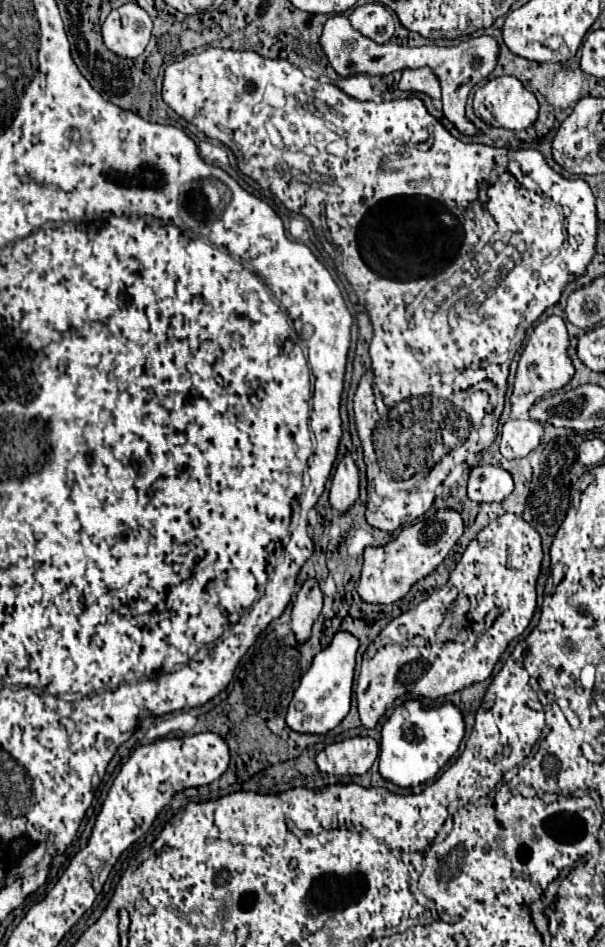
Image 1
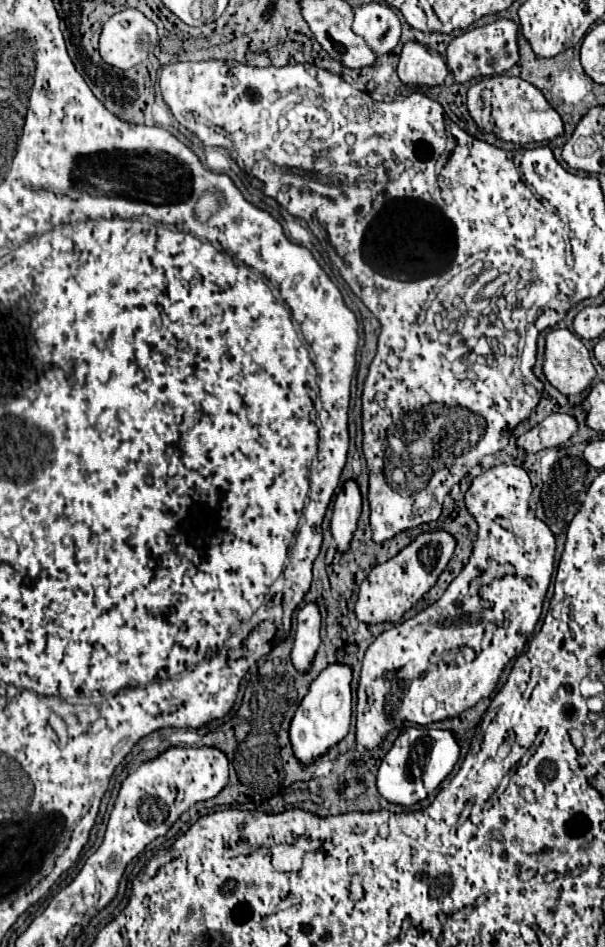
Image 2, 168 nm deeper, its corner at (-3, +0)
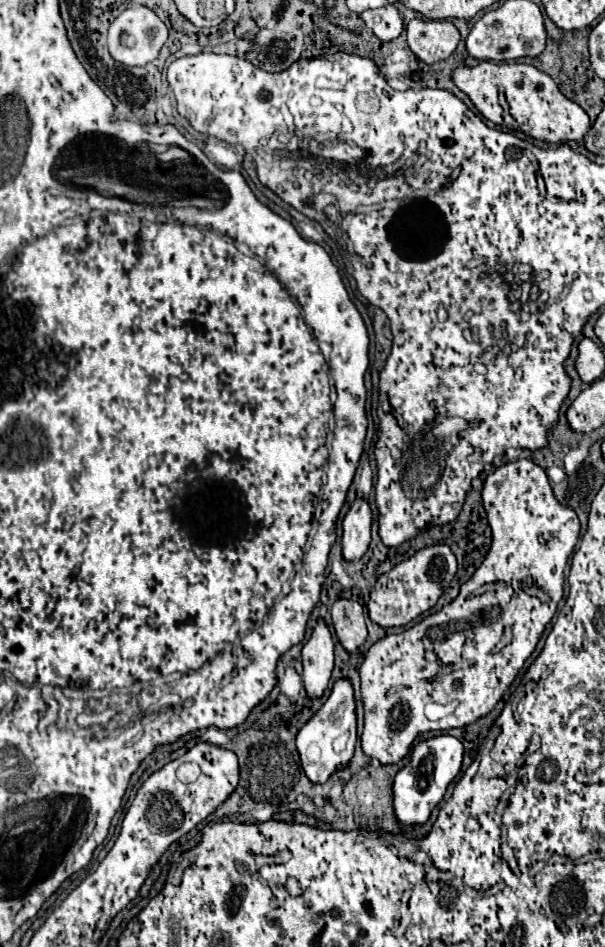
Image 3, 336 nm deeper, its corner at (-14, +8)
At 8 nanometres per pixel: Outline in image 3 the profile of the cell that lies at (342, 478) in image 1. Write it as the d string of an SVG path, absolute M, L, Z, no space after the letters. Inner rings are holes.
M354 501L350 511L344 517L344 535L342 535L342 557L346 561L358 561L368 551L372 529L372 513L366 501Z

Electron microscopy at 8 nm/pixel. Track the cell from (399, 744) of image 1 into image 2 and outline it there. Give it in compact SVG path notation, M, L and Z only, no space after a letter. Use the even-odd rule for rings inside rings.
M405 725L399 731L397 739L393 741L393 747L381 761L377 775L377 789L391 803L413 805L439 787L439 783L451 773L457 759L459 759L459 743L449 729Z

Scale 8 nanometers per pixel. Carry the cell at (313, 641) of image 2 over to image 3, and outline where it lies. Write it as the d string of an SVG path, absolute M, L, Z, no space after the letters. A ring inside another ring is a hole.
M322 619L316 621L312 637L302 649L304 689L310 699L322 697L334 669L334 641Z

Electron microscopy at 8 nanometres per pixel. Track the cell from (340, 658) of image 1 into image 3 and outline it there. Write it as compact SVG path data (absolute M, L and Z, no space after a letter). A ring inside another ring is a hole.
M348 679L334 683L328 701L316 711L316 715L300 729L296 737L296 747L300 753L300 763L306 777L312 783L326 783L332 773L344 771L354 757L356 745L356 715L354 715L354 695Z

